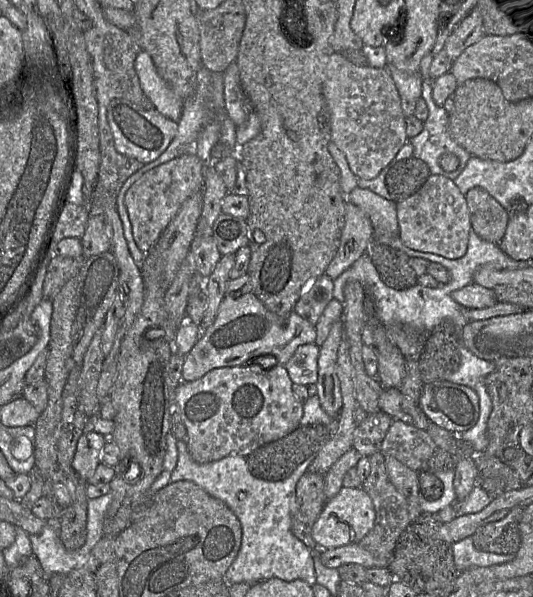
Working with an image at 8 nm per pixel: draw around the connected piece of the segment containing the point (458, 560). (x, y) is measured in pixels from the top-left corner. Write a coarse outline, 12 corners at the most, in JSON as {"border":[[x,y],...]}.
{"border":[[471,536],[451,545],[458,572],[511,561],[515,555],[479,551]]}

